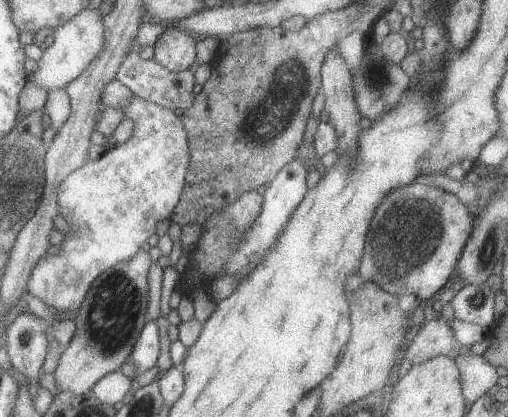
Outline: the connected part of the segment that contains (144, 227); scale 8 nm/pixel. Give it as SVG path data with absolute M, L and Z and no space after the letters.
M135 96L130 101L130 104L126 106L123 110L125 114L124 119L131 119L135 124L134 131L130 139L110 150L105 151L97 161L87 160L79 169L71 172L67 178L63 180L63 183L59 185L58 191L58 206L60 215L67 220L69 225L73 227L73 234L66 235L65 241L62 243L59 249L50 252L49 254L43 256L39 265L35 268L32 280L31 280L31 293L35 294L37 297L41 298L42 301L50 306L56 307L59 311L77 311L83 305L85 299L87 299L89 288L92 287L93 283L96 281L96 277L100 275L101 272L105 271L109 266L114 266L119 262L129 261L140 249L141 245L145 243L155 233L155 228L158 221L162 219L167 219L172 214L172 211L176 208L176 205L181 199L181 194L183 193L183 186L185 185L186 175L188 172L188 167L190 164L190 149L188 142L188 135L182 122L182 118L177 116L174 111L167 109L166 107L154 104L150 101L145 101L139 96Z

